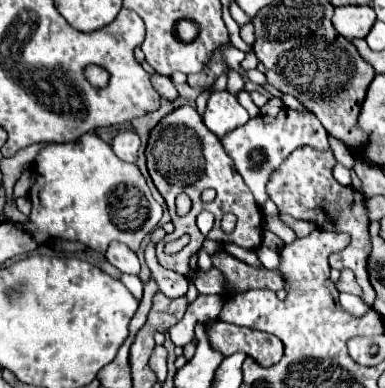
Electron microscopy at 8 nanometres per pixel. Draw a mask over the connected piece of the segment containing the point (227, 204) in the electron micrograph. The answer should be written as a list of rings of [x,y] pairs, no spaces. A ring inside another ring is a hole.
[[[182,105],[176,111],[168,113],[152,129],[150,141],[148,141],[148,147],[146,147],[146,157],[148,157],[148,173],[150,173],[156,189],[166,199],[166,205],[168,205],[168,211],[170,211],[170,217],[172,217],[172,223],[174,223],[174,233],[166,235],[166,239],[162,239],[156,245],[156,255],[158,255],[160,265],[166,267],[166,269],[172,269],[172,271],[176,271],[180,275],[191,276],[200,294],[222,294],[225,290],[225,281],[222,273],[218,270],[210,270],[209,278],[200,278],[197,270],[193,272],[190,269],[190,257],[202,247],[206,237],[214,239],[218,243],[236,243],[236,245],[246,247],[246,249],[260,247],[260,243],[262,243],[262,219],[264,219],[260,207],[256,205],[250,189],[246,189],[246,185],[244,185],[240,173],[234,169],[234,163],[230,161],[230,157],[226,157],[226,151],[222,149],[222,143],[218,141],[218,137],[214,137],[214,133],[210,133],[204,127],[202,117],[190,105]],[[208,187],[214,187],[218,195],[216,195],[216,199],[212,203],[202,203],[200,201],[200,193],[204,189],[208,189]],[[180,193],[186,193],[192,199],[192,209],[184,217],[180,217],[176,213],[176,203],[174,203],[176,195],[180,195]],[[200,211],[210,211],[216,217],[214,227],[212,227],[212,231],[208,235],[202,235],[200,229],[196,227],[196,215]],[[224,213],[234,213],[236,219],[238,219],[236,221],[236,229],[230,235],[222,233],[222,229],[220,229],[220,219],[224,217]],[[184,233],[190,235],[190,243],[182,251],[178,251],[174,255],[164,253],[166,241],[178,239]]]

